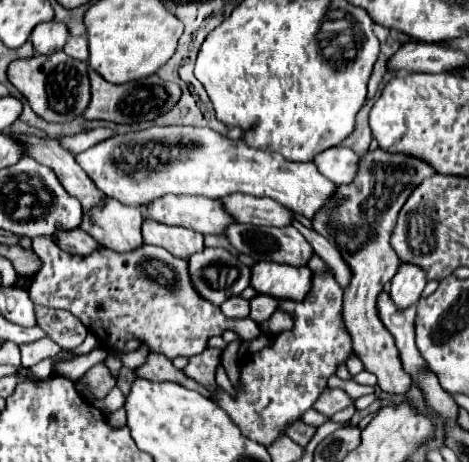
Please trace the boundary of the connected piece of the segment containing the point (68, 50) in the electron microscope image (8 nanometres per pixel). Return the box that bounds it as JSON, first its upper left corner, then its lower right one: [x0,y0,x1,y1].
[62,37,88,61]

